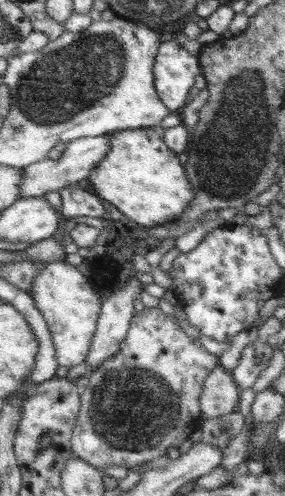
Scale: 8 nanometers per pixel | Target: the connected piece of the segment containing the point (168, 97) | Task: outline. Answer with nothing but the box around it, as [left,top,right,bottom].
[153,40,202,112]

